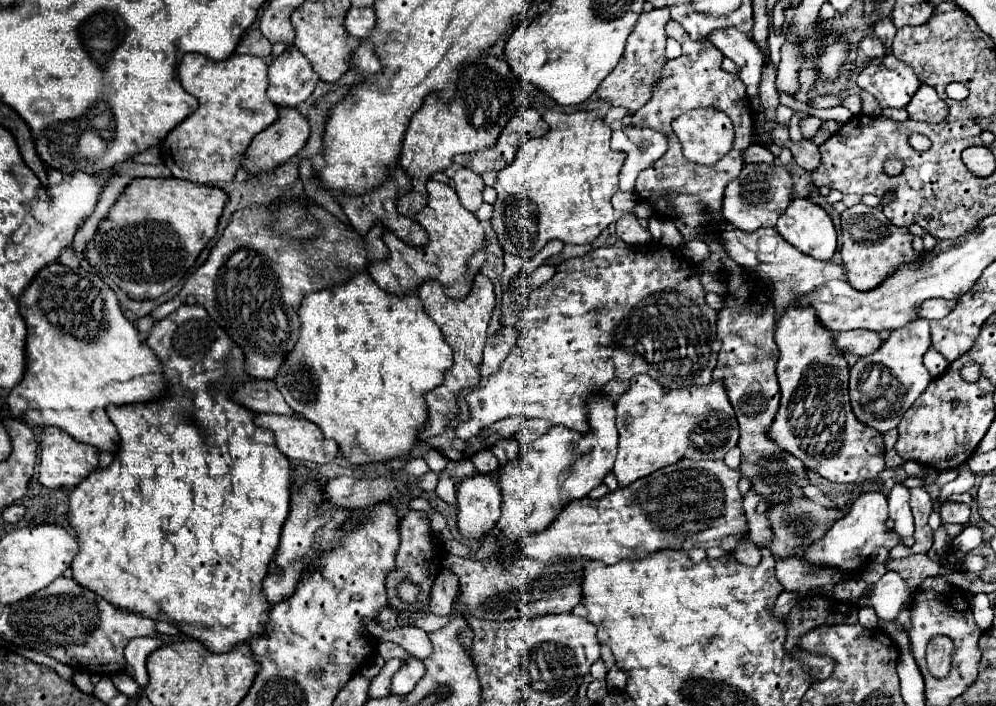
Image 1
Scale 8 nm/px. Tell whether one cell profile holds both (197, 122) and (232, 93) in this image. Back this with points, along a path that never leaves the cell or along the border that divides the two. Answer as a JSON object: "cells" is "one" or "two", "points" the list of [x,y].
{"cells":"one","points":[[202,123],[225,109]]}

